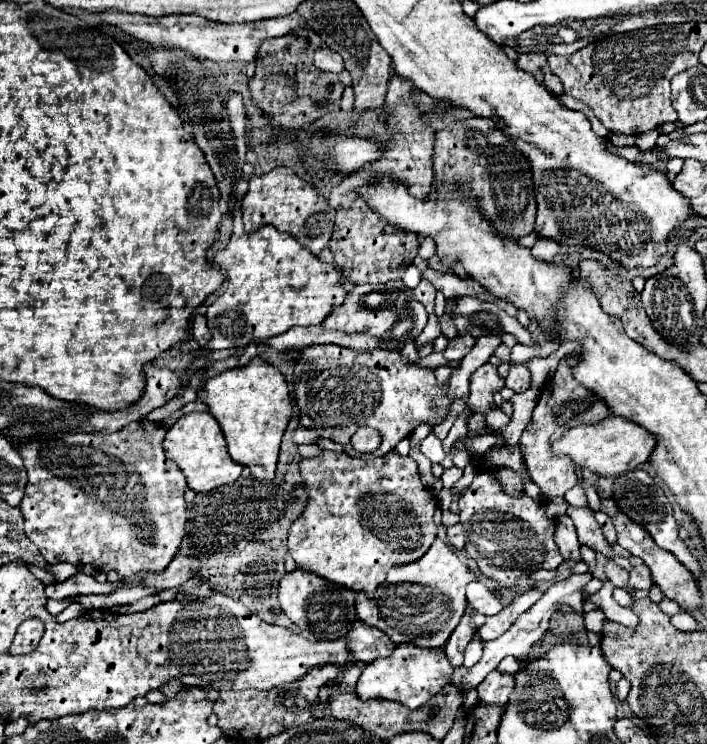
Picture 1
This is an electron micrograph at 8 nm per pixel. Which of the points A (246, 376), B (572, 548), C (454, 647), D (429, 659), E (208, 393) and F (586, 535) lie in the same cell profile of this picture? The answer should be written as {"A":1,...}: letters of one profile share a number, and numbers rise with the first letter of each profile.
{"A":1,"B":2,"C":3,"D":4,"E":1,"F":5}

